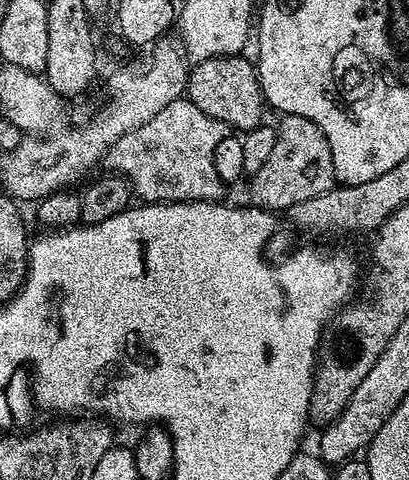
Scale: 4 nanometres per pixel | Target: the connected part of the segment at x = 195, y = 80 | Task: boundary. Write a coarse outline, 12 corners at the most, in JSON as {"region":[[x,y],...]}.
{"region":[[246,55],[196,63],[186,99],[242,134],[264,123]]}

